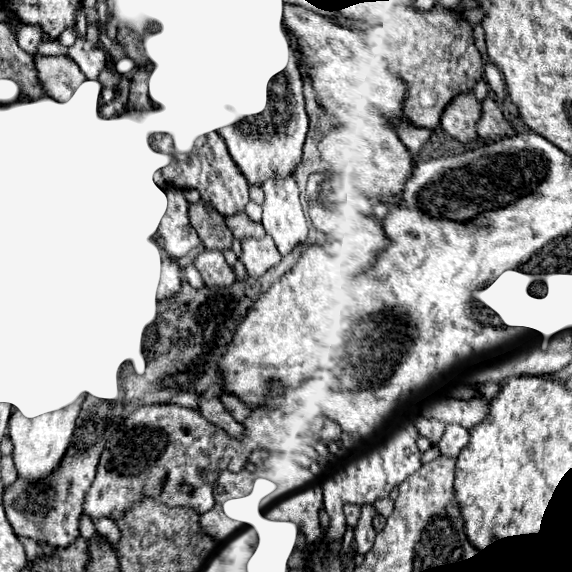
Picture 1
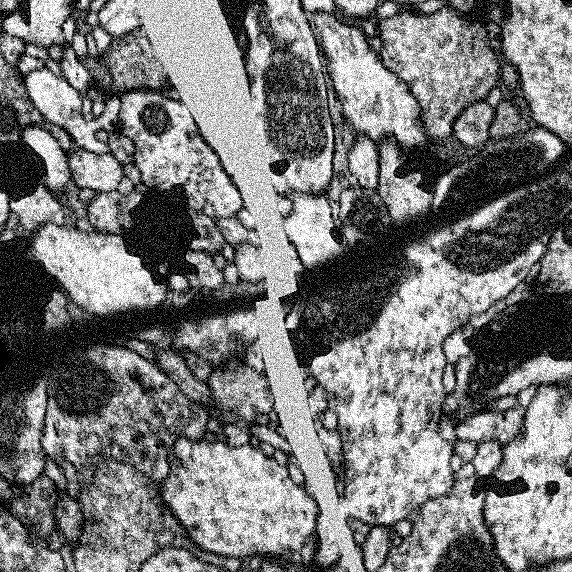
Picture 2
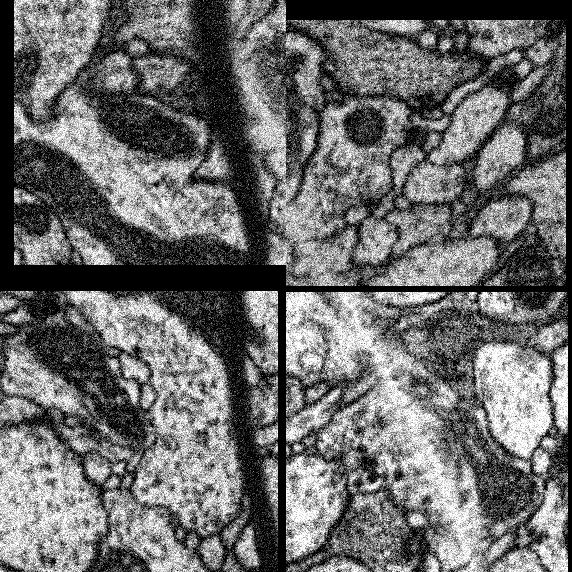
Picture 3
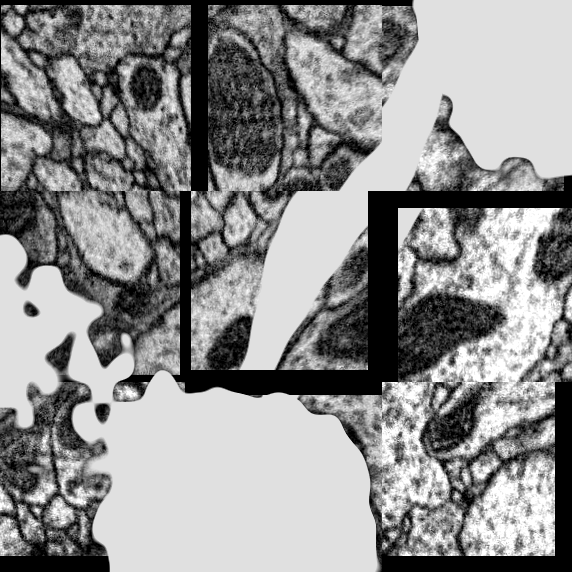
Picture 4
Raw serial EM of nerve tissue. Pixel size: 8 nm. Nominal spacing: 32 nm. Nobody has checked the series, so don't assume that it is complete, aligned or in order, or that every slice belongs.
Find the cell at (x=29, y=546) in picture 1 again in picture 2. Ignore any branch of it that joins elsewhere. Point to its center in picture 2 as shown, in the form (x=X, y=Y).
(x=3, y=491)

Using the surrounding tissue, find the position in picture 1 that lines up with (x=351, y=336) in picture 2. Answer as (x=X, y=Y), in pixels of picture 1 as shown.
(x=365, y=389)

